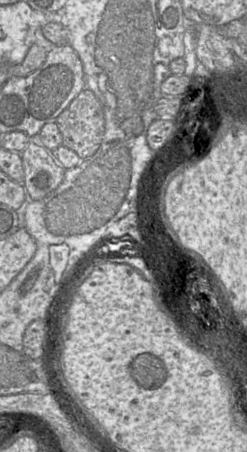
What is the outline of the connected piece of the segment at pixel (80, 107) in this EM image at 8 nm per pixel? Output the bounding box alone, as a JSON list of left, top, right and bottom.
[56,89,104,160]

